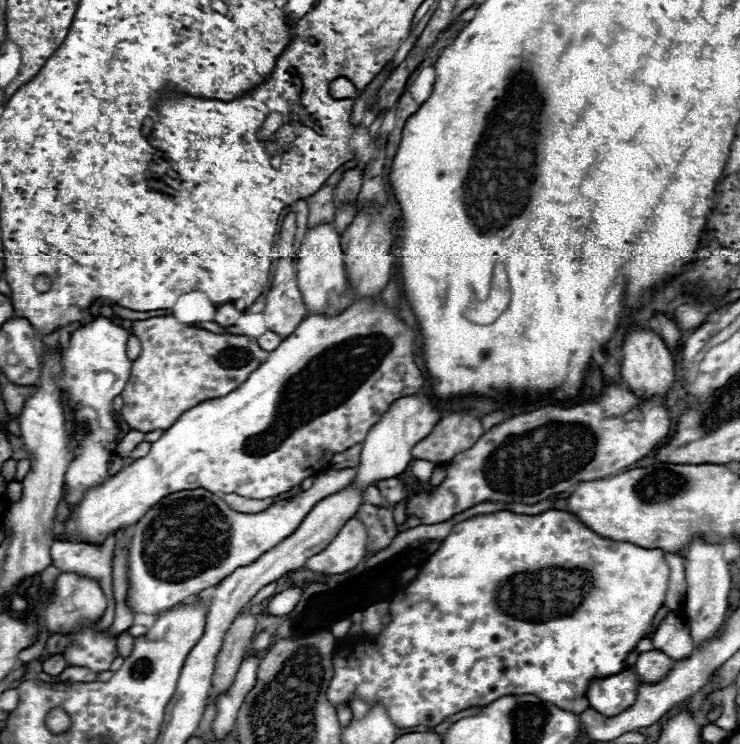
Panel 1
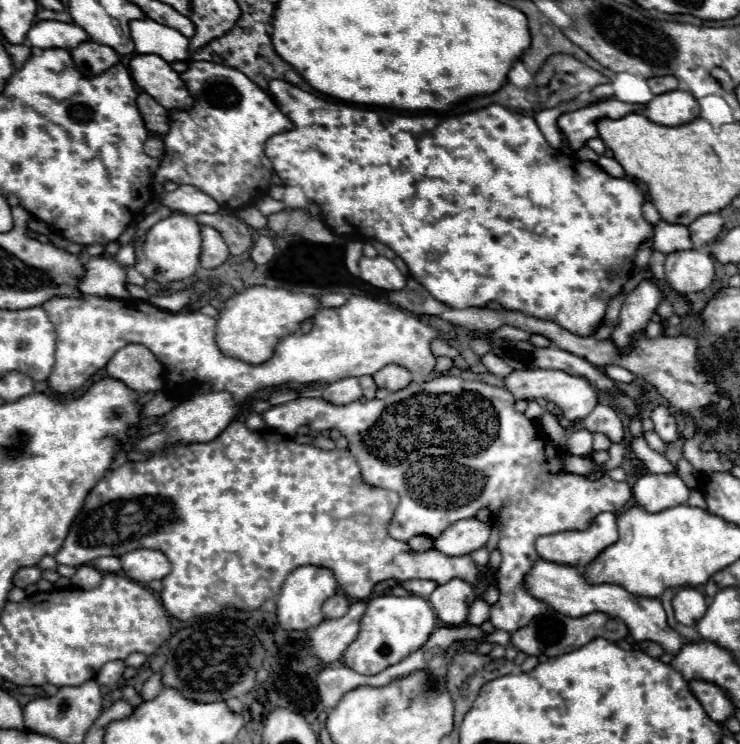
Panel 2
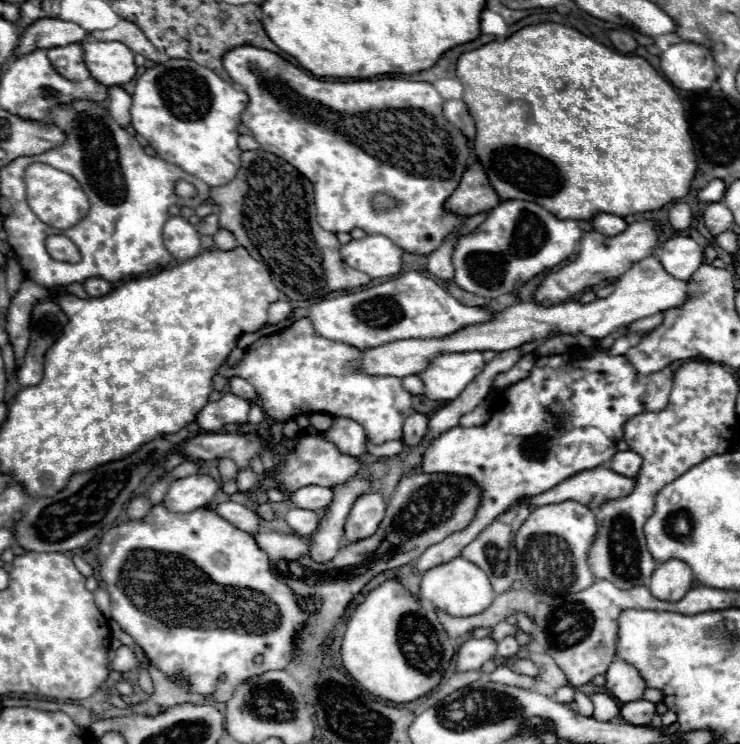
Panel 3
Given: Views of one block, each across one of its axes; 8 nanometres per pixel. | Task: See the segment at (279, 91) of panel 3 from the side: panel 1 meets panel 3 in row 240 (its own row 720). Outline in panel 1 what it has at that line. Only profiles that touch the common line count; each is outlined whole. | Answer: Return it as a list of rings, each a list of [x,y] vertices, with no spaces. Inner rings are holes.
[[[508,510],[492,512],[492,514],[480,514],[474,518],[468,518],[452,528],[448,538],[442,542],[442,546],[430,556],[430,560],[420,568],[418,576],[402,586],[400,594],[394,596],[390,602],[390,624],[384,626],[382,634],[374,638],[352,638],[352,650],[350,644],[342,644],[334,656],[334,678],[330,684],[328,700],[332,700],[334,706],[340,702],[350,702],[352,694],[358,694],[364,702],[380,702],[386,706],[392,722],[398,728],[410,728],[410,726],[436,726],[444,718],[458,714],[472,706],[484,706],[492,700],[498,700],[500,696],[516,696],[516,694],[534,694],[540,700],[546,700],[562,710],[580,714],[590,708],[588,698],[584,698],[590,680],[614,676],[624,670],[626,656],[636,648],[636,644],[646,638],[646,634],[652,628],[652,618],[660,610],[668,586],[668,564],[664,560],[664,552],[660,548],[640,548],[630,542],[618,542],[604,538],[590,530],[586,524],[576,520],[572,514],[562,510],[546,510],[540,514],[514,514]]]

